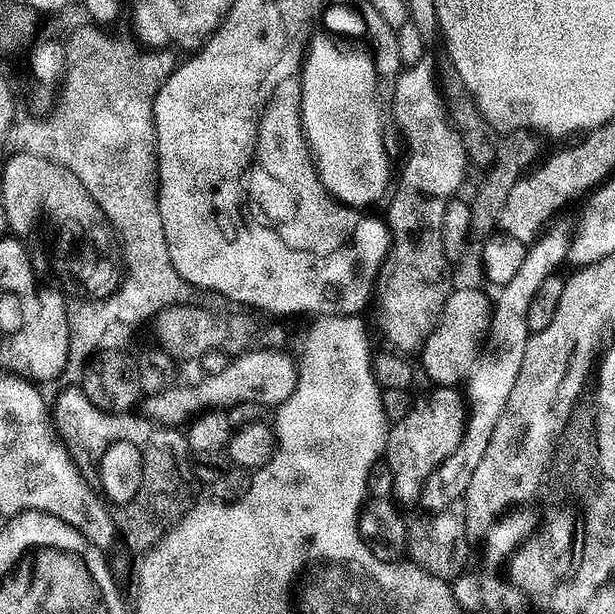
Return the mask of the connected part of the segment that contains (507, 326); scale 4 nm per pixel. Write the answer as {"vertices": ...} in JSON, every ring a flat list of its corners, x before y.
{"vertices":[[549,227,547,231,543,234,536,237,535,240,531,241,527,245,526,251,524,253,524,257,522,258,522,266,518,266,517,273,514,274,514,278,510,278,510,282,506,282,499,289,500,292,497,296,494,296,494,303,490,308,490,319,488,321,488,331,482,341,482,347,480,348,476,362,473,364,471,370,468,371,466,377,466,385,468,384,468,392,466,391,466,419,464,421,464,437,462,438,462,442,458,442,458,446,454,450,454,454,450,454,442,461,442,463,434,470,434,474,430,474,430,478,426,478,426,482,424,483,424,489,422,490,422,494,420,495,420,499,418,501,419,507,424,507,423,510,428,514,435,514,437,512,443,512,445,510,451,509,453,507,452,504,456,499,463,497,465,493,467,493,468,487,470,486,470,478,474,474,474,469,477,468,478,462,482,462,482,454,486,454,486,445,490,442,490,434,494,434,494,426,498,426,498,418,502,418,502,410,506,406,506,398,510,398,510,390,514,387,514,378,518,378,518,366,522,366,522,358,526,354,526,342,528,341,530,335,530,329,528,327,528,311,530,310,530,302,534,300,534,294,538,294,538,286,542,286,542,282,546,277,553,275,557,271,556,267,561,263,562,265,568,259,568,241,570,239,569,229,564,228,552,228]]}

